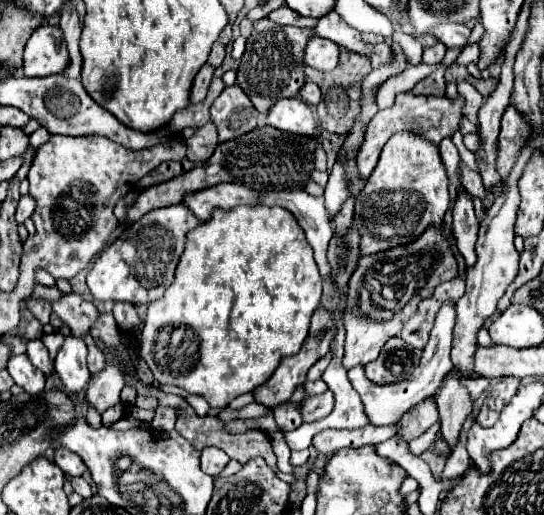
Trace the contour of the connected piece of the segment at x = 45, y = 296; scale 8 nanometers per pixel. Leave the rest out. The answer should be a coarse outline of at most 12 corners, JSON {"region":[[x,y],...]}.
{"region":[[41,283],[29,295],[33,301],[59,301],[65,297],[57,287]]}

